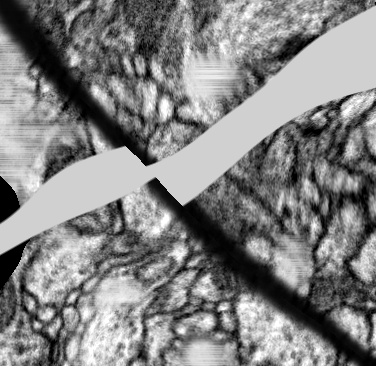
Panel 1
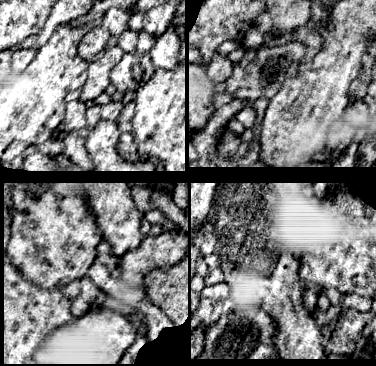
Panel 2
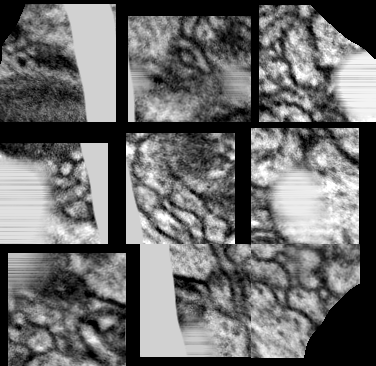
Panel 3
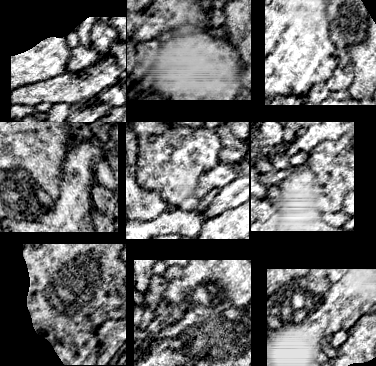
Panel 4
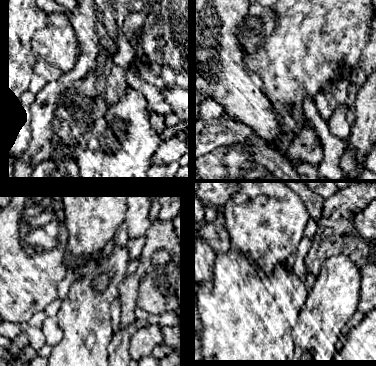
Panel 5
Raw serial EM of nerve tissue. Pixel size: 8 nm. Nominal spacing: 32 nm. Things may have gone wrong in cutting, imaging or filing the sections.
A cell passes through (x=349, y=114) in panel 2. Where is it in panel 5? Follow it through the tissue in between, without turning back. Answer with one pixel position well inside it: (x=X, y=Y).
(x=167, y=154)

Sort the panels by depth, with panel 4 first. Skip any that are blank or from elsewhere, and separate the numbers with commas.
4, 5, 1, 3, 2

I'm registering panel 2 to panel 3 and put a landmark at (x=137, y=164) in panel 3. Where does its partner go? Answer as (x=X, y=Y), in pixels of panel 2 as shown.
(x=212, y=301)

